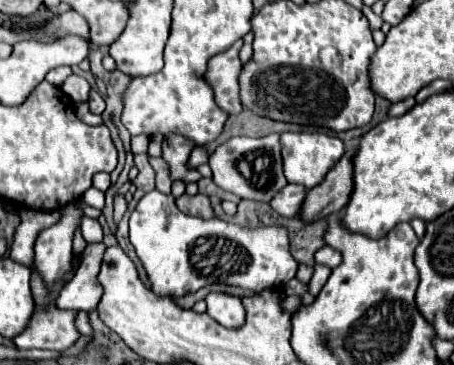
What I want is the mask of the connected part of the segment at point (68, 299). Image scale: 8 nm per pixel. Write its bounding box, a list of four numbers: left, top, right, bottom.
[56,244,106,310]

